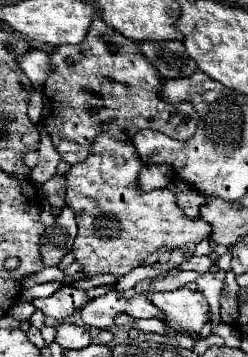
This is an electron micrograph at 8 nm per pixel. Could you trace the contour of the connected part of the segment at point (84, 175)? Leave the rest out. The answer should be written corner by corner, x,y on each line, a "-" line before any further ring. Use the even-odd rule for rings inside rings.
100,133
92,145
90,157
66,173
66,205
74,211
78,223
72,251
88,277
98,273
122,277
161,247
169,251
180,249
190,257
194,247
212,235
206,221
182,213
170,189
140,193
136,189
140,169
142,161
132,145
118,143
108,133

